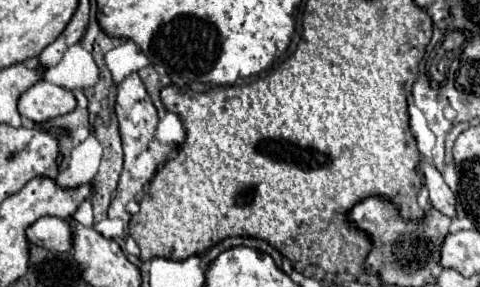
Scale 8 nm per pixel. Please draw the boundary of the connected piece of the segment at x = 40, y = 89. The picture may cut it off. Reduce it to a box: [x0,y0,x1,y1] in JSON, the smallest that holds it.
[18,82,76,124]

